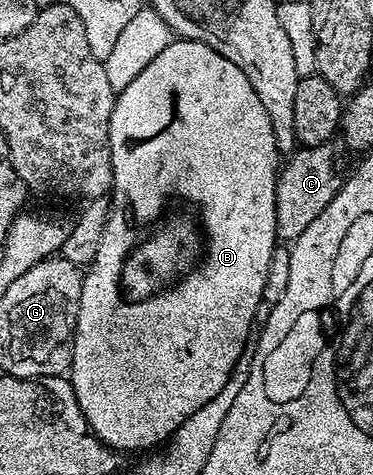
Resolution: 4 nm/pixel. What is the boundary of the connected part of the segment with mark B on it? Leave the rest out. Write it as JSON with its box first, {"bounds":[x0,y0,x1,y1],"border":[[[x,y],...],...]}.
{"bounds":[70,40,278,452],"border":[[[173,40],[167,48],[162,52],[158,52],[158,56],[154,56],[154,60],[150,60],[150,64],[146,64],[146,68],[142,68],[142,72],[138,72],[138,76],[134,76],[134,80],[130,80],[130,84],[126,84],[124,90],[117,93],[116,103],[110,112],[108,148],[110,150],[110,160],[112,161],[112,182],[110,185],[112,198],[110,197],[108,213],[104,219],[104,231],[98,244],[98,252],[94,256],[94,260],[83,271],[84,283],[82,284],[80,307],[76,313],[76,333],[72,335],[70,381],[74,396],[82,410],[82,416],[88,421],[88,426],[99,442],[103,442],[104,445],[117,452],[125,452],[124,450],[148,450],[151,446],[158,445],[159,442],[161,444],[167,443],[172,435],[176,433],[177,428],[187,418],[194,416],[194,412],[198,412],[198,408],[202,408],[202,404],[210,404],[210,400],[214,400],[214,396],[218,396],[218,392],[229,389],[230,382],[228,382],[228,377],[231,376],[232,369],[239,364],[240,357],[244,354],[244,341],[247,340],[248,333],[252,330],[252,317],[255,316],[256,309],[261,309],[262,306],[262,292],[264,291],[272,253],[278,248],[278,239],[275,232],[275,186],[278,173],[276,157],[278,157],[278,151],[274,140],[274,130],[270,128],[270,116],[266,116],[266,108],[262,108],[262,100],[256,94],[247,76],[234,63],[223,58],[212,46],[208,46],[204,42],[189,42],[187,40]]]}

